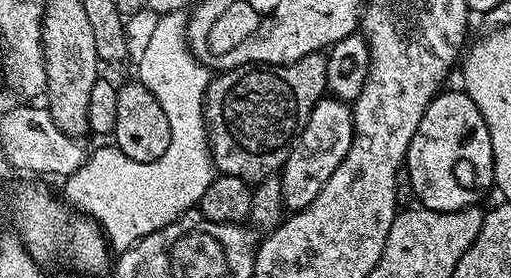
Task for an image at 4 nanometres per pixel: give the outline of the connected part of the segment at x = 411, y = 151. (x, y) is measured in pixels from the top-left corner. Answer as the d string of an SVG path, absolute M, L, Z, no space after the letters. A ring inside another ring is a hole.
M442 90L427 105L423 121L419 121L415 137L411 137L411 145L405 154L403 166L410 171L416 202L426 211L462 211L465 207L480 204L480 199L488 193L489 187L491 191L494 182L491 133L487 133L487 121L483 121L479 105L475 105L475 101L471 101L471 97L464 90Z

